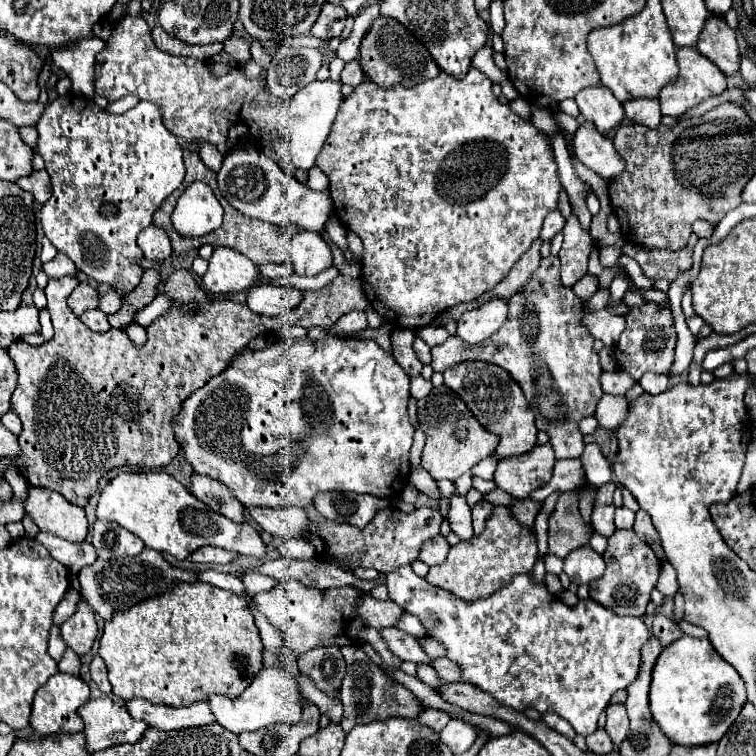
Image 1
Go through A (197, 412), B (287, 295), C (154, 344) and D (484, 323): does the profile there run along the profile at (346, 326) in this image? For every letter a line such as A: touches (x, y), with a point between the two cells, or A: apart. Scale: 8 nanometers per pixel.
A: touches (343, 335)
B: apart
C: touches (348, 312)
D: apart

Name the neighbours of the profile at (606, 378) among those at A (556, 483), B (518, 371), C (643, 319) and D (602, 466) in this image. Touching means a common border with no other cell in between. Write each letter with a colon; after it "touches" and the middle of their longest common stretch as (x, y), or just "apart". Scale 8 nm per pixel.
A: apart
B: touches (600, 383)
C: touches (626, 372)
D: apart

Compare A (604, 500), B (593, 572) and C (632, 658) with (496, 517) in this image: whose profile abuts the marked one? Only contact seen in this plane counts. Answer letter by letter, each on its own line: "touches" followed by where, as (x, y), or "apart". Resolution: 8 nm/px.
A: apart
B: apart
C: touches (476, 599)

